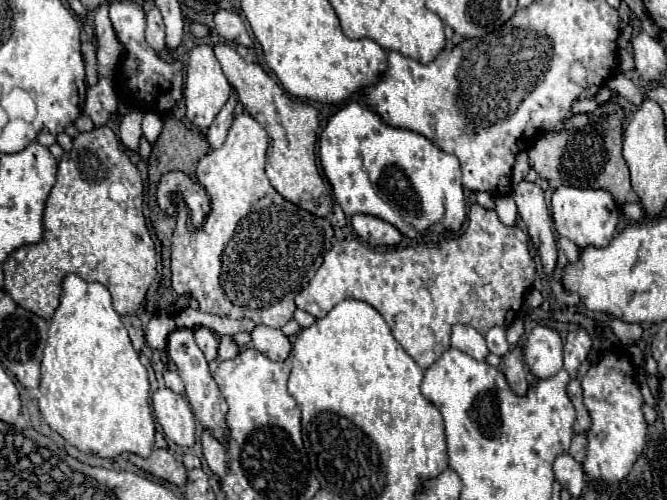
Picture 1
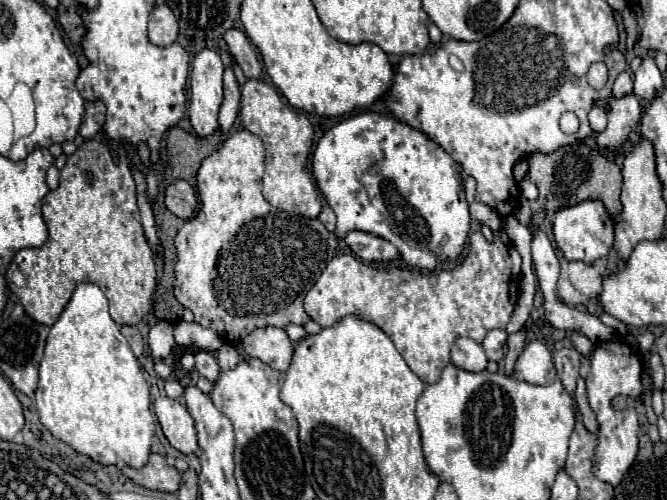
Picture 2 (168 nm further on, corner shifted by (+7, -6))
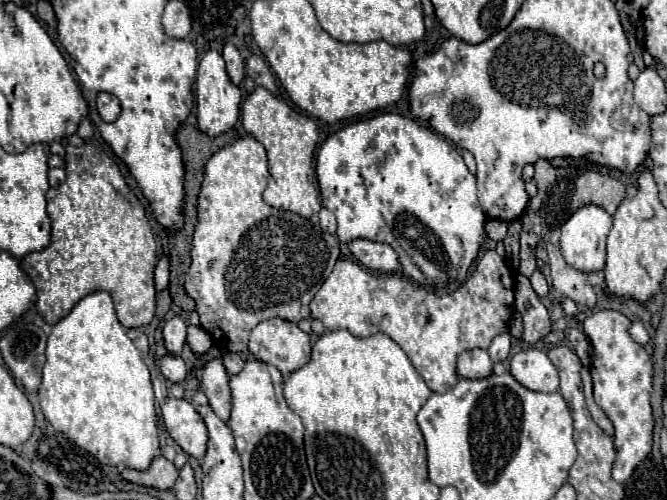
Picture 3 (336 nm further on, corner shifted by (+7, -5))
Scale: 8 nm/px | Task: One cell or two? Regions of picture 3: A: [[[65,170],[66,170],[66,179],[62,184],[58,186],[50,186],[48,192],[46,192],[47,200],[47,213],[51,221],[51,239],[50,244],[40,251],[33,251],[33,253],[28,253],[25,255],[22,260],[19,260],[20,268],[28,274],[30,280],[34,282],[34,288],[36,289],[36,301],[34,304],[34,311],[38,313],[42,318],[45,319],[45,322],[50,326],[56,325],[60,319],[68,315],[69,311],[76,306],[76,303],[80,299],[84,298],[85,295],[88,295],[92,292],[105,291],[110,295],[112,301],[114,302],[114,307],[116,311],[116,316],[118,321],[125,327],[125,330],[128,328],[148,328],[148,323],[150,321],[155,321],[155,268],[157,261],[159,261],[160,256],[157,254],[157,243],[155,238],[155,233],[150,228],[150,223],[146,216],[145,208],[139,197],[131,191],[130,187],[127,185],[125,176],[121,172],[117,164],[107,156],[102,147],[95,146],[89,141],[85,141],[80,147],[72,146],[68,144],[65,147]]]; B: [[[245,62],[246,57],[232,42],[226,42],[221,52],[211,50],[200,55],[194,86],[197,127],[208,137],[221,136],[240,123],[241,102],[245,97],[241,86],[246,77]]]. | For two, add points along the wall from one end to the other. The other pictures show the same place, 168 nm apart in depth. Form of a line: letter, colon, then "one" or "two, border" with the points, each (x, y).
A: one
B: two, border (221, 52), (220, 54), (225, 63), (228, 77), (241, 87)

